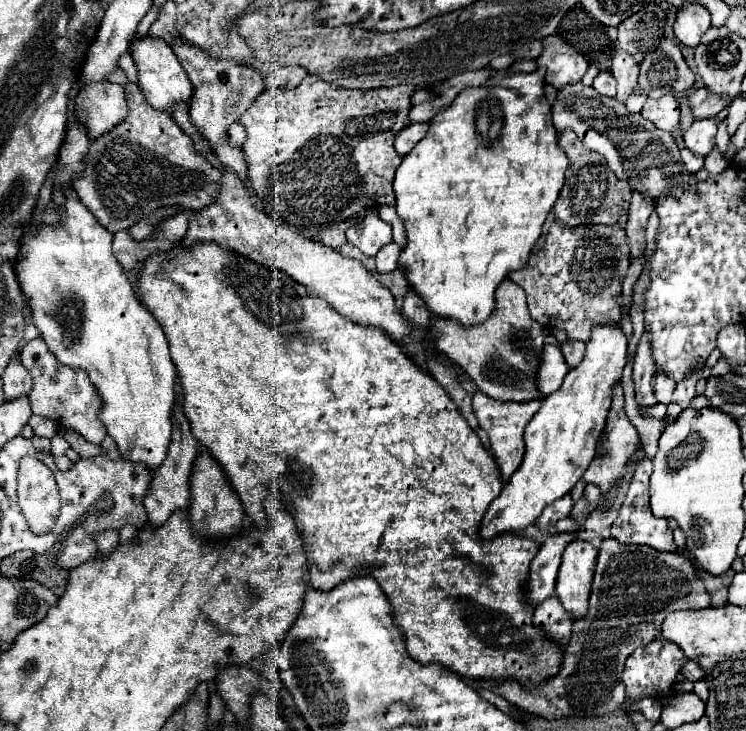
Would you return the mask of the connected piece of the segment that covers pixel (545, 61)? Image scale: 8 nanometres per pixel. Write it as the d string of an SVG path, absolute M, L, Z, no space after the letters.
M558 35L544 37L542 45L544 51L536 59L536 65L546 67L546 83L558 89L566 83L576 83L582 79L588 69L588 61L576 49L564 43Z

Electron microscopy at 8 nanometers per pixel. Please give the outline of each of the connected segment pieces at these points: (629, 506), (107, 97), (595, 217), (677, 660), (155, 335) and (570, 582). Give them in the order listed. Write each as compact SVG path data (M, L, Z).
M644 459L638 465L636 473L634 473L628 495L626 495L626 499L624 499L624 503L620 507L620 513L618 513L618 517L616 517L616 521L612 525L612 537L622 541L622 543L648 545L648 547L654 547L658 551L676 551L672 531L668 529L668 519L654 517L652 511L650 511L650 503L648 503L648 477L650 477L650 471L652 471L652 461Z
M94 83L76 97L76 111L90 127L90 137L100 137L120 125L128 115L124 87L118 83Z
M562 131L558 137L558 145L568 155L570 165L566 171L566 183L560 191L558 201L554 203L556 221L562 225L570 225L570 227L616 225L620 217L628 215L632 191L626 183L616 179L616 175L606 167L606 161L598 153L582 147L574 131Z
M656 639L656 641L648 643L646 647L636 649L626 659L624 673L622 673L622 681L624 681L624 687L626 687L628 701L630 703L638 703L644 697L654 697L654 699L660 699L660 701L670 699L674 683L676 683L676 677L682 671L684 663L686 663L686 655L684 655L682 647L676 645L676 643L670 643L666 639L664 641Z
M70 191L70 195L66 195L66 215L62 227L58 227L50 205L46 207L42 225L34 227L28 223L16 261L18 283L30 301L32 321L42 333L48 349L60 363L72 369L84 369L88 373L88 379L102 399L98 419L106 427L108 435L116 441L122 459L142 463L146 469L154 471L166 459L172 441L172 413L176 405L178 375L160 323L136 299L128 275L112 255L110 243L112 233L106 231L98 219L94 219L94 215L90 215L90 211L78 203L74 191Z
M574 539L564 549L556 579L556 595L562 601L564 609L574 615L574 619L582 619L588 613L596 555L598 551L582 539Z

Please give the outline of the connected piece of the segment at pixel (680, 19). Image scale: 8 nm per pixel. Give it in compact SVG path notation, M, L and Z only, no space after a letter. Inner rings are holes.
M686 3L678 11L676 23L674 23L674 33L680 43L686 47L698 47L700 37L710 29L710 13L698 5L698 3Z

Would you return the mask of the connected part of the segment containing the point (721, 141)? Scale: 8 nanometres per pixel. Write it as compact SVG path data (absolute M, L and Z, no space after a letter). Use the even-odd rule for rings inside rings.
M720 121L718 123L718 135L716 135L716 147L722 151L724 159L730 163L730 155L728 155L728 145L730 145L730 135L726 131L726 121Z

